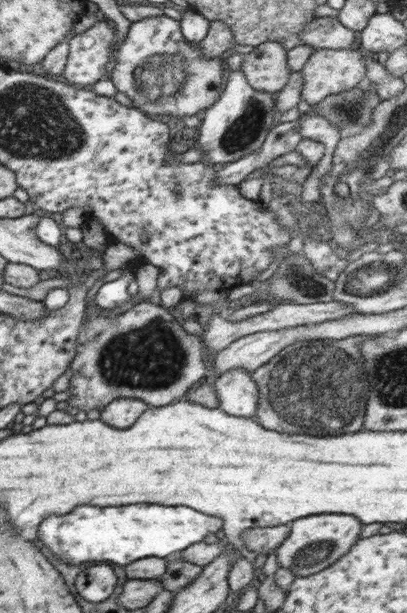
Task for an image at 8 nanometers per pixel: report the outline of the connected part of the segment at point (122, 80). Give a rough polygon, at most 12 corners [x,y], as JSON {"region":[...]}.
{"region":[[132,22],[110,74],[146,114],[217,102],[225,56],[202,57],[181,23]]}

